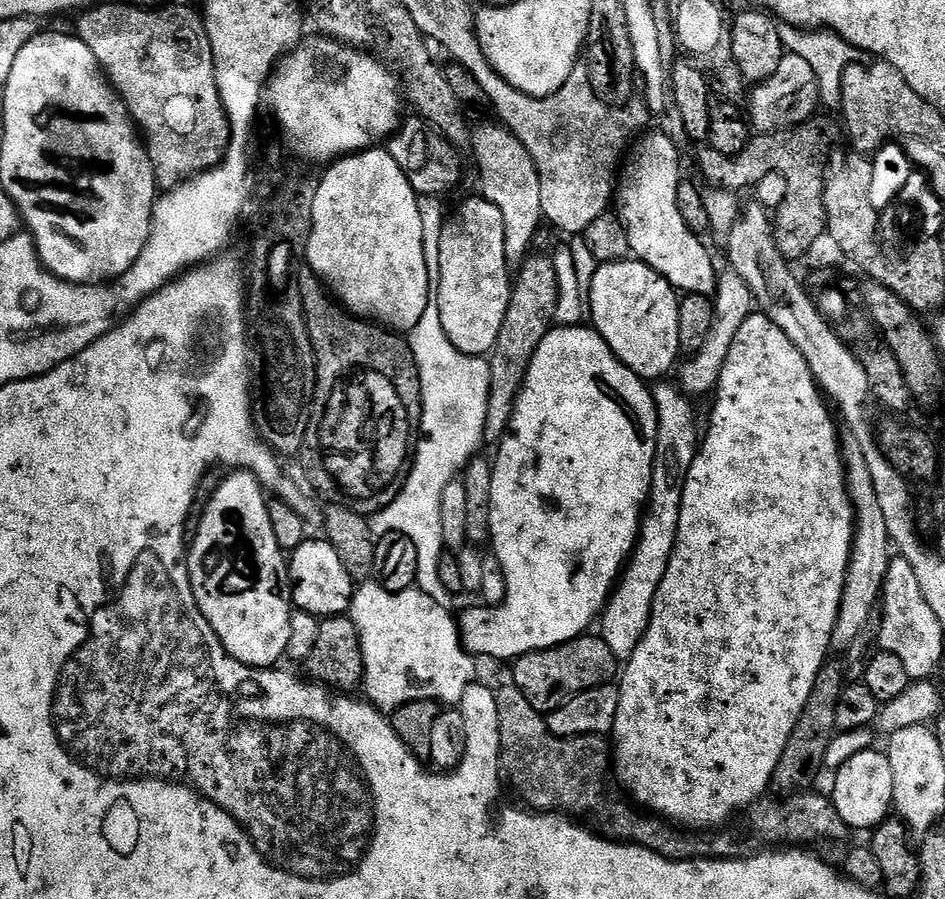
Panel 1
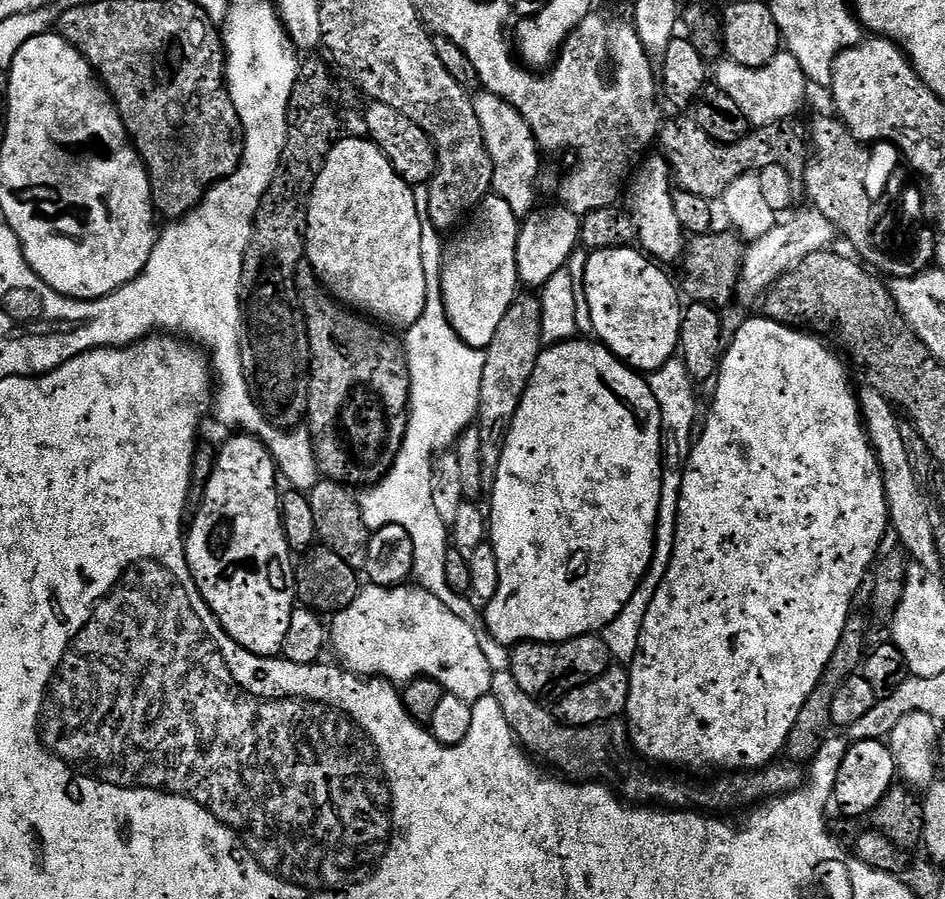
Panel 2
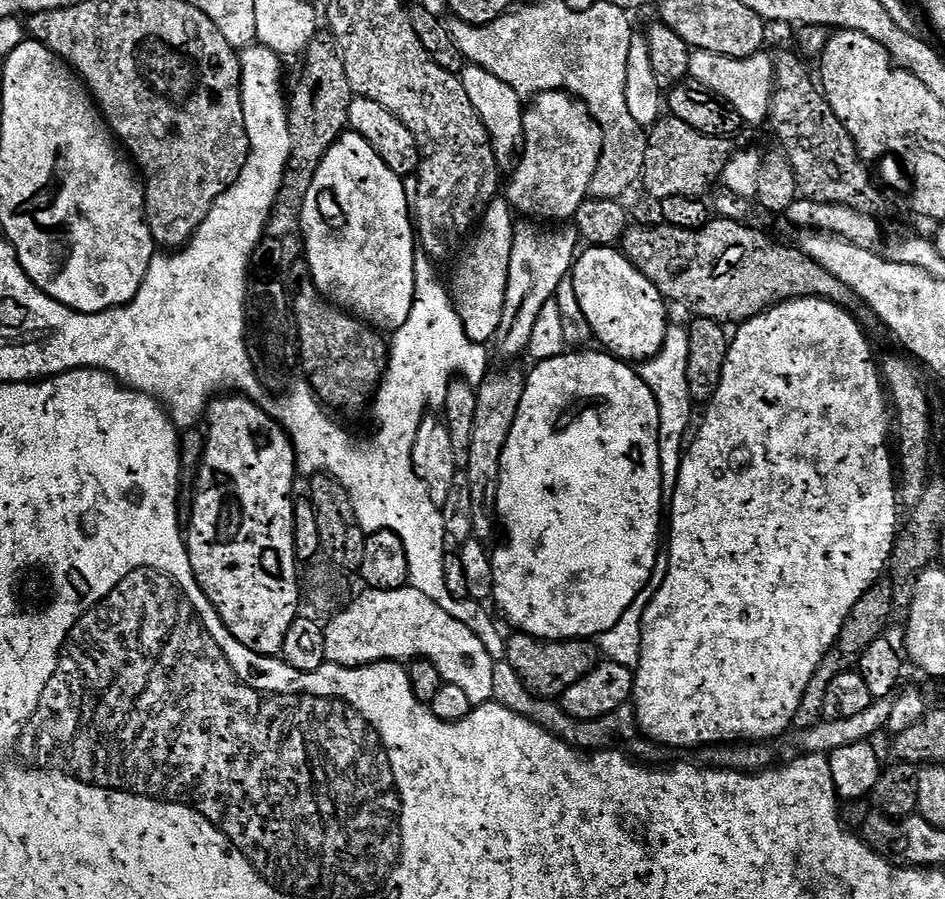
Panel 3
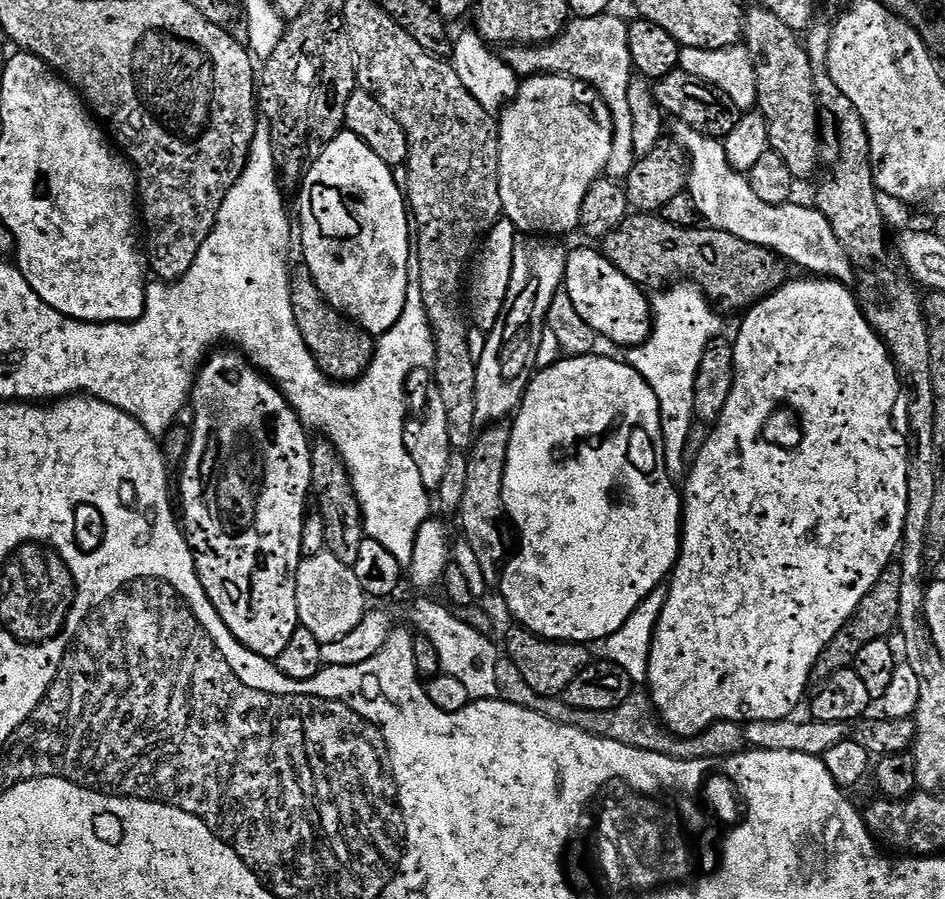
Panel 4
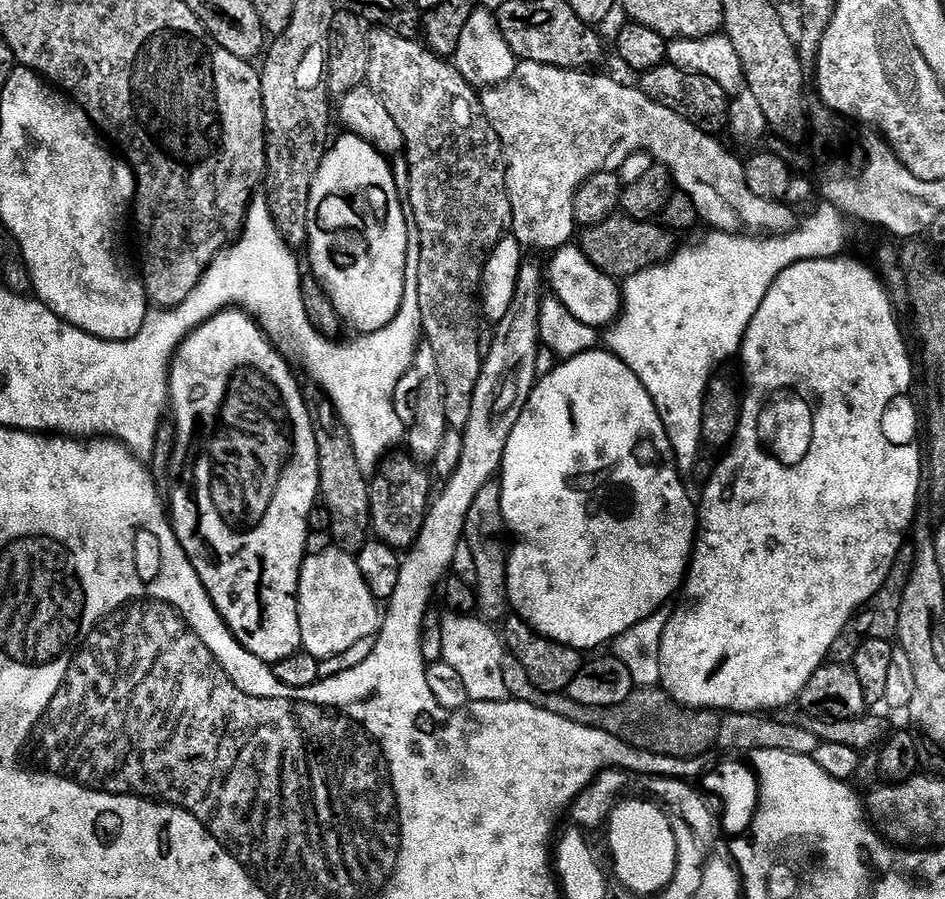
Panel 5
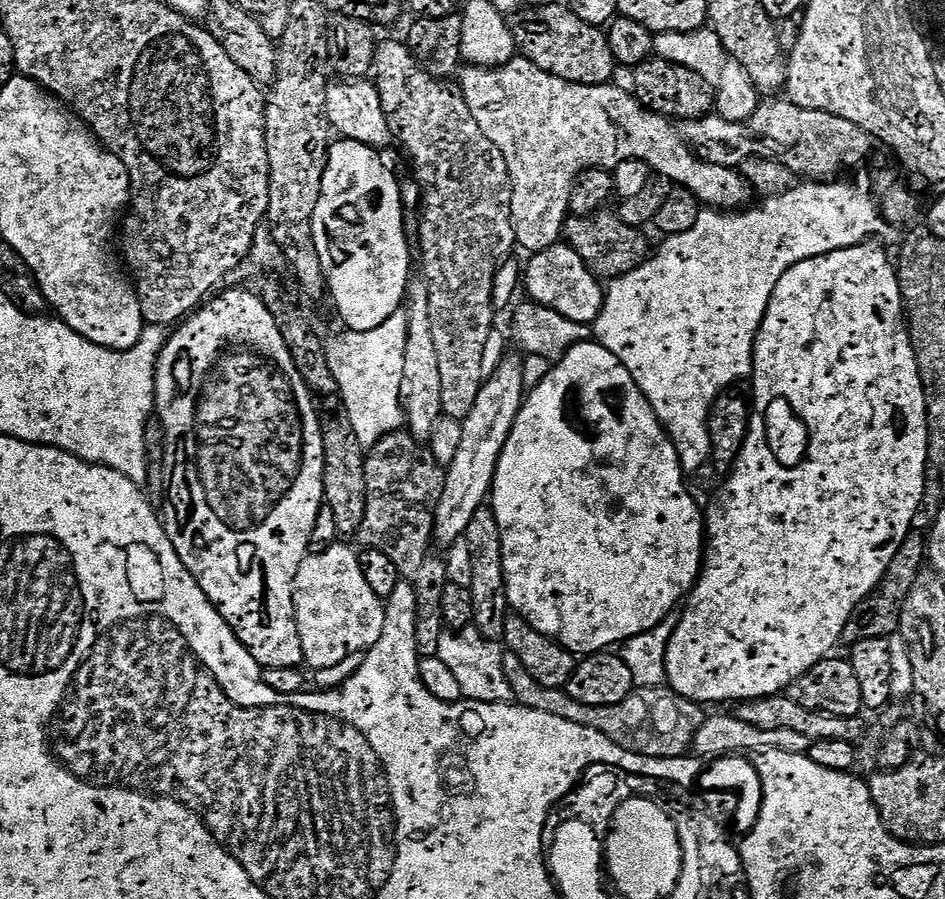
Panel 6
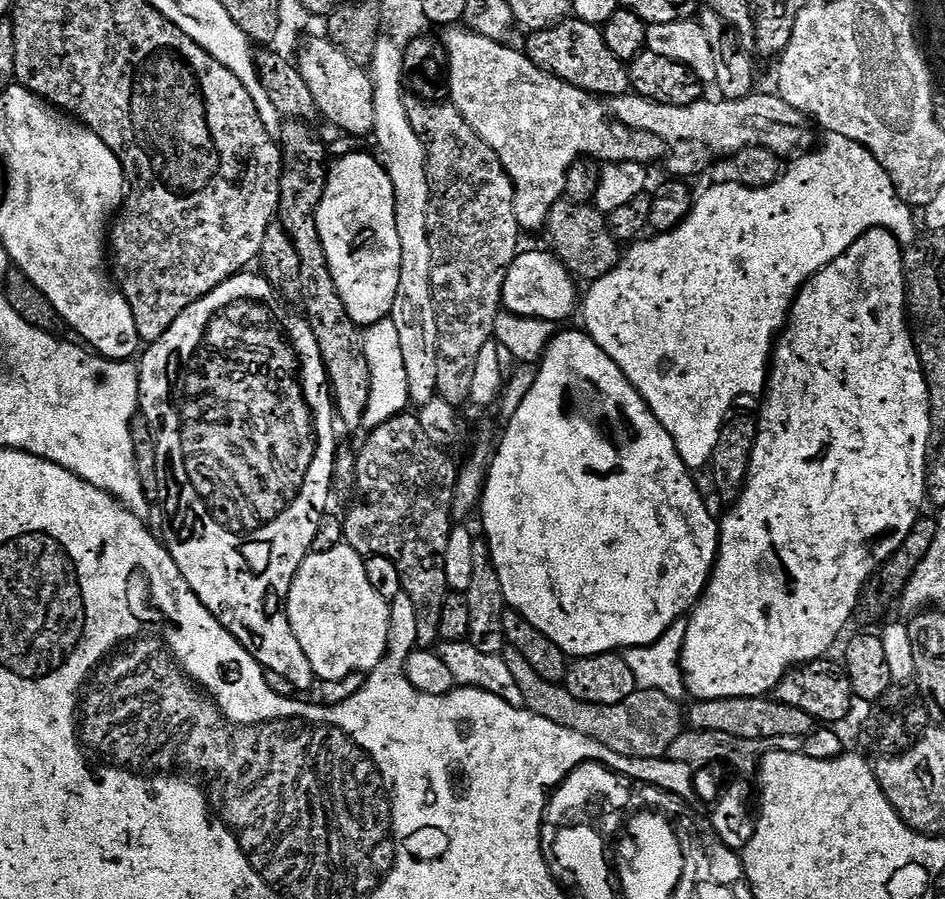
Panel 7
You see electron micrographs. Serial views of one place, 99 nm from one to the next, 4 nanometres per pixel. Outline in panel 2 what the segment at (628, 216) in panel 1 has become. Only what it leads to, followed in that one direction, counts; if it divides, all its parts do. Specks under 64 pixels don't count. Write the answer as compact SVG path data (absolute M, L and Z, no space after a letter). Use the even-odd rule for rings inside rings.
M660 154L645 157L635 171L633 180L627 185L624 194L624 208L631 216L636 230L639 247L655 261L662 264L676 261L686 247L686 234L681 230L678 218L674 217L672 181L670 168Z

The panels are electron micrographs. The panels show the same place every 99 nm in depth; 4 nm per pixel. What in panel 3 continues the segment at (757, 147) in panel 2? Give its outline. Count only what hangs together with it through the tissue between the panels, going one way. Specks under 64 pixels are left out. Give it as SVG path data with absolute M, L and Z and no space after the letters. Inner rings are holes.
M671 114L660 117L648 133L646 162L640 182L656 202L670 197L703 197L714 182L723 177L725 166L736 151L733 139L702 135Z

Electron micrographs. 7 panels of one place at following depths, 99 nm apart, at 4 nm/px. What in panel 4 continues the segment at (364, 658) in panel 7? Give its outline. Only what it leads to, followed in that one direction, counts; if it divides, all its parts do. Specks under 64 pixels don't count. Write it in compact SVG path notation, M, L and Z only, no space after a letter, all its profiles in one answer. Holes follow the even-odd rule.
M327 550L301 559L296 571L296 601L300 627L310 630L310 634L314 634L320 644L346 638L346 634L350 634L350 630L362 622L370 604L352 565L338 562L338 558L334 558L334 554Z

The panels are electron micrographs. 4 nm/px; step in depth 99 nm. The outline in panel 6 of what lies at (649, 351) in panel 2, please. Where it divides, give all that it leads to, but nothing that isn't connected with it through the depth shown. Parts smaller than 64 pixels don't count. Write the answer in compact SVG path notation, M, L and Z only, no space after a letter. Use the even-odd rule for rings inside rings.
M558 242L544 252L537 252L522 272L522 288L527 299L533 304L553 308L572 322L582 325L595 325L598 314L604 305L605 285L588 269L586 262L574 254L566 242Z

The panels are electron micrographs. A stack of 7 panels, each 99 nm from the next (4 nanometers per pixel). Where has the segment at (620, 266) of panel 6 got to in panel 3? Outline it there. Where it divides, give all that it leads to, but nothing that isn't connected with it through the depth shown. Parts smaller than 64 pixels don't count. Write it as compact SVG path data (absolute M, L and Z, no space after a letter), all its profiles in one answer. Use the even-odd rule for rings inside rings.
M712 218L705 228L694 230L674 228L663 222L657 223L657 228L632 226L624 233L622 251L635 268L642 270L642 274L646 274L646 278L650 278L654 286L658 286L665 301L689 308L693 317L710 318L725 326L745 324L787 300L801 300L807 296L817 296L819 300L829 300L845 306L857 303L855 293L838 278L834 278L834 274L830 274L826 266L818 266L818 262L801 252L799 247L787 248L784 244L775 244L766 233L759 232L748 224L739 224L740 222L736 218Z

